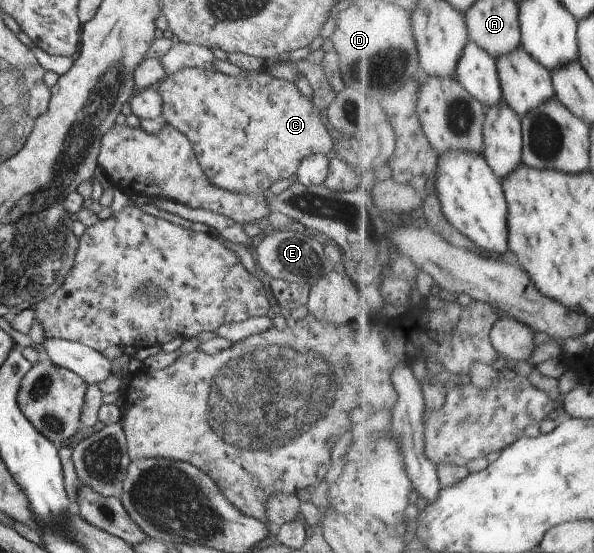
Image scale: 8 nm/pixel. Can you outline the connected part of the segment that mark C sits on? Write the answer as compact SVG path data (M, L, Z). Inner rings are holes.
M181 69L163 78L155 88L161 98L161 123L171 125L189 140L203 175L217 189L237 195L263 194L275 181L293 180L304 157L333 154L336 135L324 113L307 101L293 82L270 77L265 69L237 79L215 71Z

